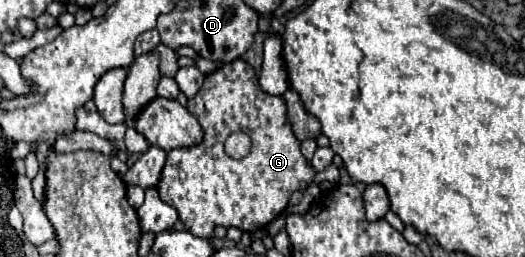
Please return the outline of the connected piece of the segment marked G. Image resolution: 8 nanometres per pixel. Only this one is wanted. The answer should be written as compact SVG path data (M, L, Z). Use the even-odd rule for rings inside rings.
M235 60L223 64L219 70L209 74L203 82L203 88L187 102L187 110L199 120L205 138L199 146L193 148L177 148L167 152L167 162L161 174L161 182L157 186L159 196L163 202L171 204L179 212L179 220L187 226L193 236L211 238L215 226L225 228L239 228L243 232L263 230L269 222L283 214L289 204L289 198L295 190L305 190L311 178L315 176L313 168L305 162L299 140L291 132L291 126L285 116L285 102L279 96L269 96L261 90L255 70L245 60ZM233 132L245 132L251 138L251 152L241 158L233 160L225 154L223 142Z

